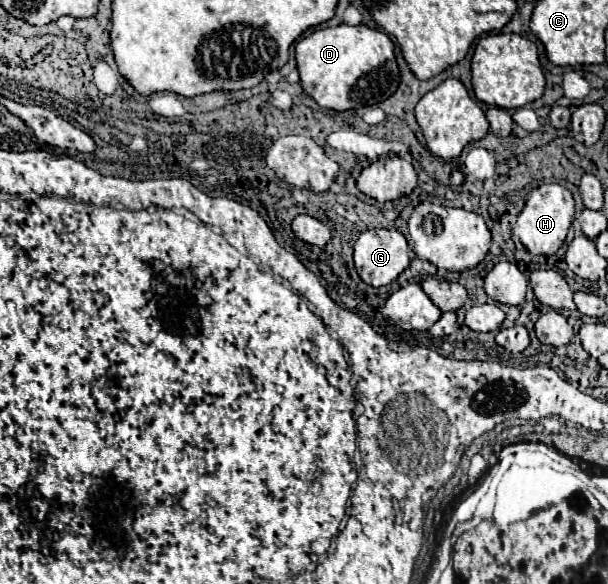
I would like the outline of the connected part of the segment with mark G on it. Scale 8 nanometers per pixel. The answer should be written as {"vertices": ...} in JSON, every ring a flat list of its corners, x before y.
{"vertices":[[371,229,355,243,353,261,363,283,383,287,395,281,409,267,409,245,395,229]]}

